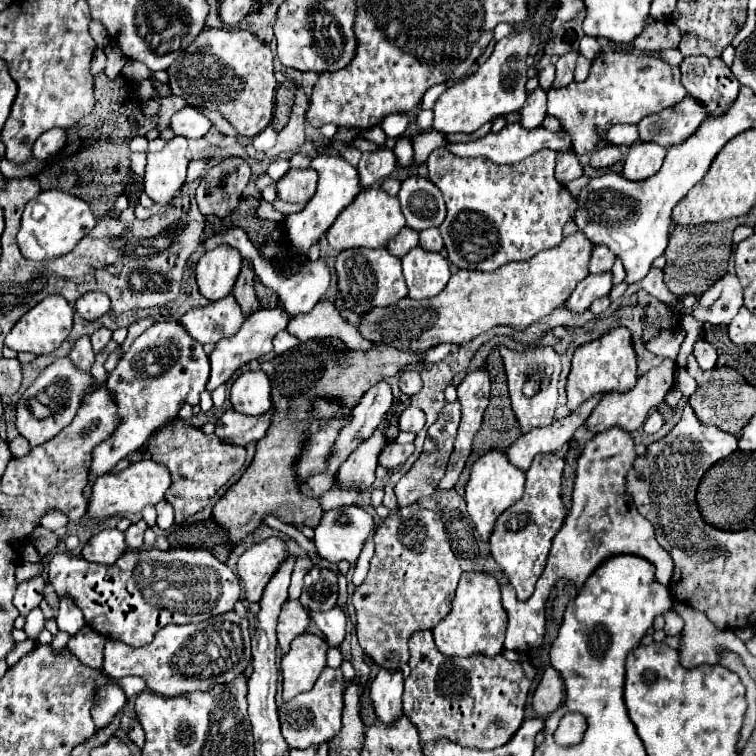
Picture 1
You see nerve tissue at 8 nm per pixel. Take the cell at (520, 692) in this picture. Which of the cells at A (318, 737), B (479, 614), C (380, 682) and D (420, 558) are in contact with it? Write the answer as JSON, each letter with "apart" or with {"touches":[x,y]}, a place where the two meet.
{"A":"apart","B":{"touches":[458,656]},"C":{"touches":[401,697]},"D":{"touches":[410,639]}}

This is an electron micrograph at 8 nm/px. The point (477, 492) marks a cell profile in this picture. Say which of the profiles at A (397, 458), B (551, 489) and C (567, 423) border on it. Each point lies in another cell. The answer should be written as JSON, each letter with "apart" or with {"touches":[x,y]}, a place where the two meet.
{"A":"apart","B":{"touches":[509,507]},"C":{"touches":[512,464]}}

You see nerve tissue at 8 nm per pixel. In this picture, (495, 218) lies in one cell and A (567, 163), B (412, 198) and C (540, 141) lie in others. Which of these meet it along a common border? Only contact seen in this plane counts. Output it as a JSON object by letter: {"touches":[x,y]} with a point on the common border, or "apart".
{"A":{"touches":[554,172]},"B":{"touches":[442,197]},"C":{"touches":[496,162]}}

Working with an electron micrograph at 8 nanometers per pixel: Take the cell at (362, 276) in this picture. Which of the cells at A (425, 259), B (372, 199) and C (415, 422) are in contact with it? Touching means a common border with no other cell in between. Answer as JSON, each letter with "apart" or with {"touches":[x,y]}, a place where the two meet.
{"A":{"touches":[403,276]},"B":{"touches":[362,246]},"C":"apart"}

